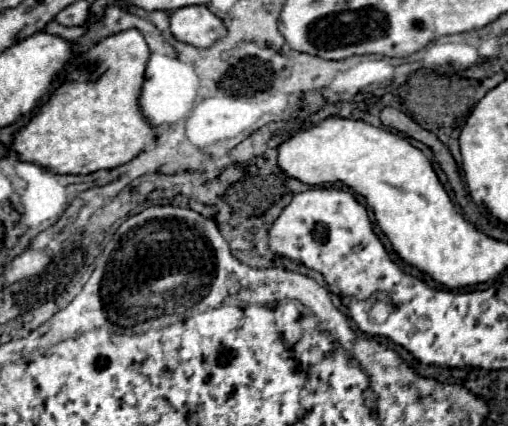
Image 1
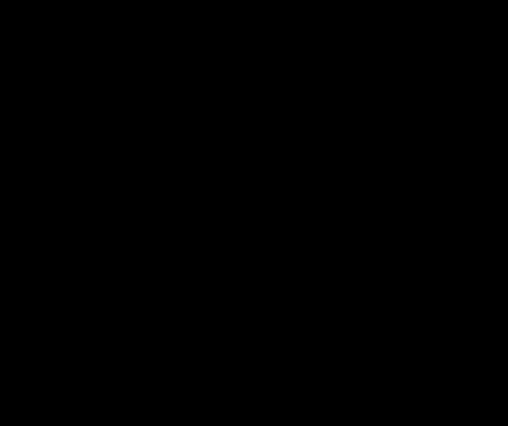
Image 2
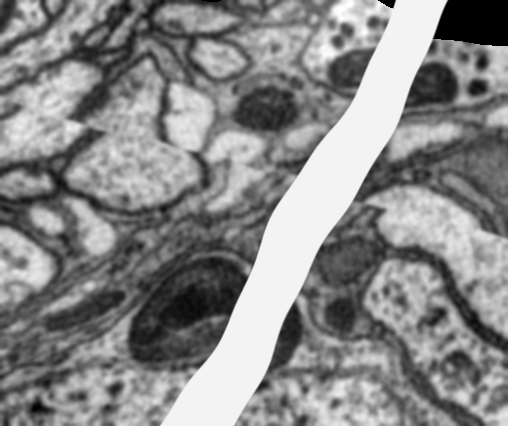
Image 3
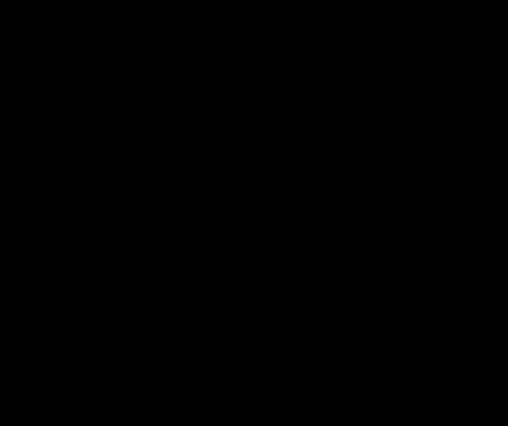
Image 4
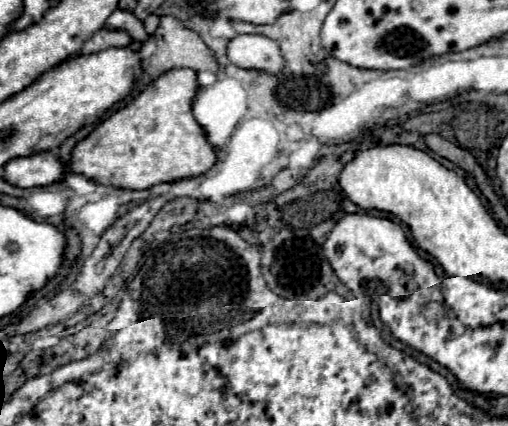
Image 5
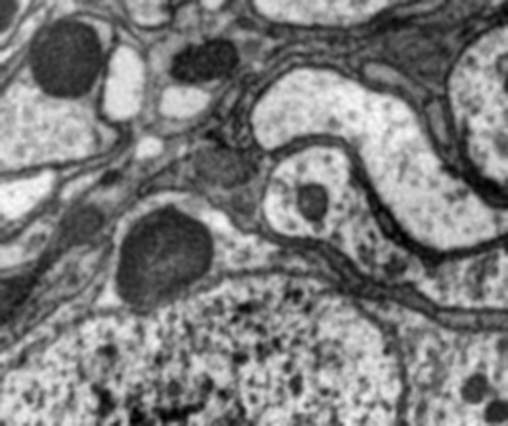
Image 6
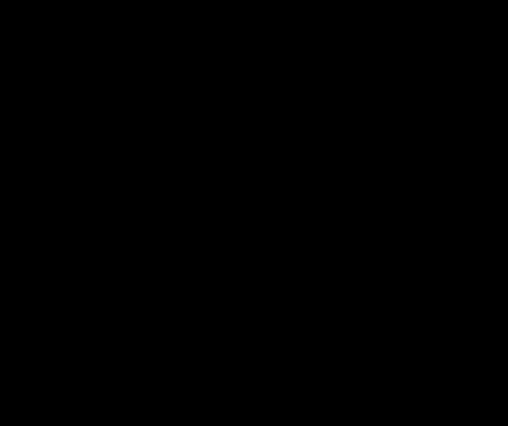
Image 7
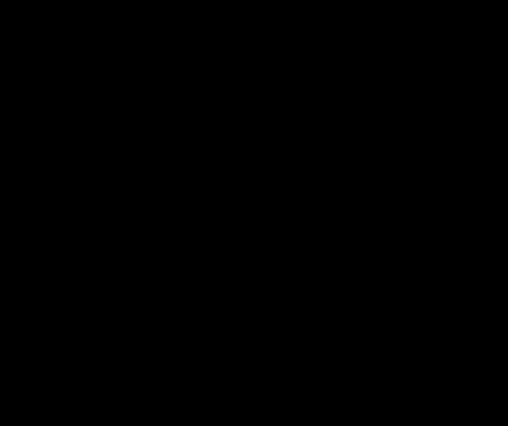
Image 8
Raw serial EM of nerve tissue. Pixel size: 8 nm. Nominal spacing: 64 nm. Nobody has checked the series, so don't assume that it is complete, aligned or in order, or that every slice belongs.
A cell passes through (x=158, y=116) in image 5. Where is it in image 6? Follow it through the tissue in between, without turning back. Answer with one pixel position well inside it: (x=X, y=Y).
(x=48, y=114)

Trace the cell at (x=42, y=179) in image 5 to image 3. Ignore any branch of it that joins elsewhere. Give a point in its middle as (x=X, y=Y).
(x=20, y=185)

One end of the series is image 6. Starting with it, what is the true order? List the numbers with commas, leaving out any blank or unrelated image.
6, 1, 3, 5

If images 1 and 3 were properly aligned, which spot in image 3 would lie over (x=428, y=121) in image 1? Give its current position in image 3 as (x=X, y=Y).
(x=483, y=182)

